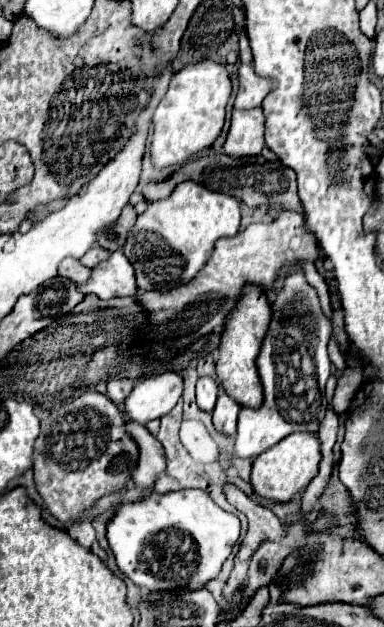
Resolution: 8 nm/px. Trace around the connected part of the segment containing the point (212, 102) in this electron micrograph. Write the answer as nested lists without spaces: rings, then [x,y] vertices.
[[[201,60],[187,64],[173,74],[165,96],[153,114],[153,140],[151,140],[151,164],[157,170],[169,166],[183,166],[201,150],[209,148],[223,130],[225,104],[231,96],[231,80],[223,64],[213,60]]]

